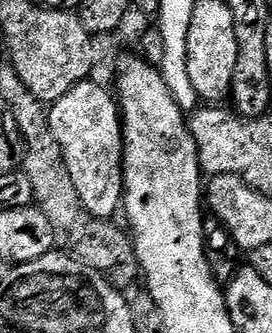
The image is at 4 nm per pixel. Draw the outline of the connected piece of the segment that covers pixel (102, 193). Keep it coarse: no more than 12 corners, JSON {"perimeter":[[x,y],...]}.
{"perimeter":[[82,80],[49,105],[84,210],[122,208],[122,114]]}

